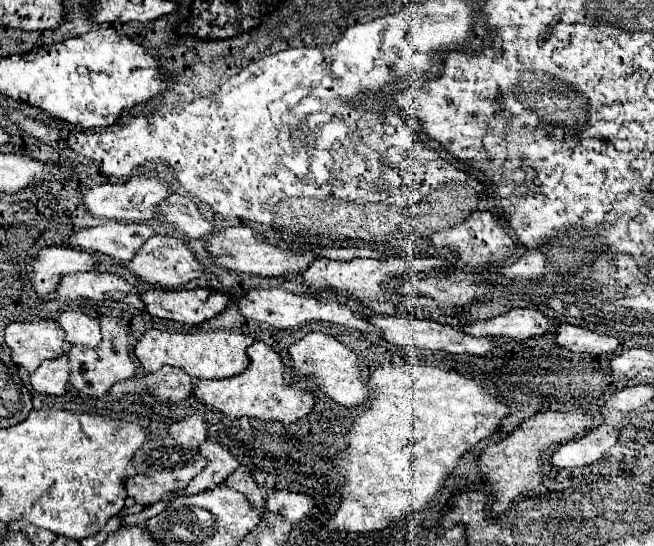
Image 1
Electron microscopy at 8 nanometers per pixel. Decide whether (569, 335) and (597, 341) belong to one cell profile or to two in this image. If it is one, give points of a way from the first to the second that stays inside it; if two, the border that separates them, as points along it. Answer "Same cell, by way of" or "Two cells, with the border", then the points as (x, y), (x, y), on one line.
Same cell, by way of (583, 339)

